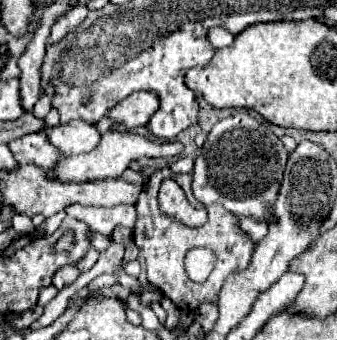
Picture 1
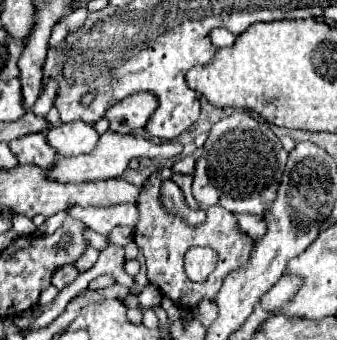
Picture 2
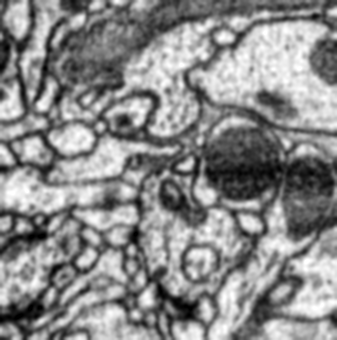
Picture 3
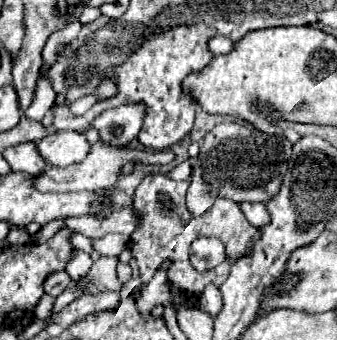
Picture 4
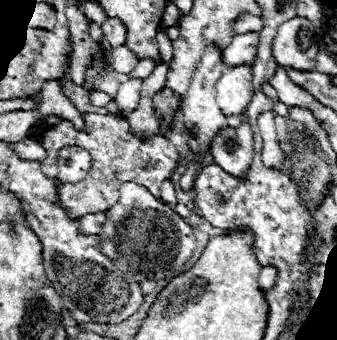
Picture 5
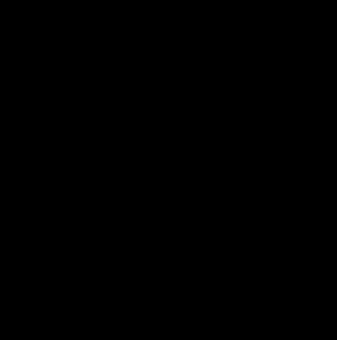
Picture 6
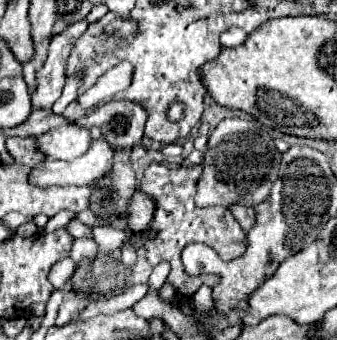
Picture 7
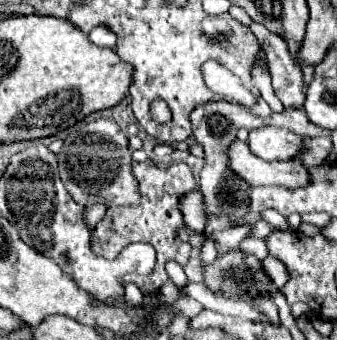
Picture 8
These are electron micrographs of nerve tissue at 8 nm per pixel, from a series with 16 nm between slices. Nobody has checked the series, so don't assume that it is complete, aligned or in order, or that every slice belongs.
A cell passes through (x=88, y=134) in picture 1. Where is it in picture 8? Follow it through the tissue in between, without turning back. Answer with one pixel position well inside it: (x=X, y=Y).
(x=268, y=144)

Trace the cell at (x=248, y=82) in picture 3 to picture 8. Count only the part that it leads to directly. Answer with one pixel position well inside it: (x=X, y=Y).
(x=40, y=74)

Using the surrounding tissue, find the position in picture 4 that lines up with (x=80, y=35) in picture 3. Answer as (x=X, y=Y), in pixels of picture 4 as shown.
(x=73, y=43)

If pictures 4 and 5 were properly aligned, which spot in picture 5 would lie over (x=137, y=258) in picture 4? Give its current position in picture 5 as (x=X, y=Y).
(x=104, y=116)

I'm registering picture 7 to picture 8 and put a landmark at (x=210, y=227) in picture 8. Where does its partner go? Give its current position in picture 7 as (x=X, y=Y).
(x=126, y=227)

